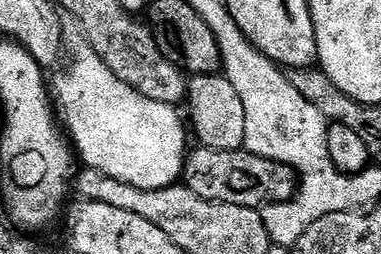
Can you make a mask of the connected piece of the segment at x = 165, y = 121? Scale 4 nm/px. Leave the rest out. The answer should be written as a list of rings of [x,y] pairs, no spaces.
[[[76,37],[69,47],[67,44],[66,62],[60,69],[56,80],[51,80],[50,87],[54,92],[59,114],[62,116],[63,126],[70,136],[71,146],[84,167],[98,169],[106,173],[106,177],[114,177],[114,181],[124,181],[126,185],[134,185],[134,189],[147,191],[171,187],[181,178],[186,154],[186,146],[184,147],[186,123],[182,115],[180,120],[180,115],[176,112],[179,110],[173,104],[142,97],[138,89],[126,85],[126,81],[119,79],[108,68],[102,57],[94,53],[88,40],[83,37]]]

